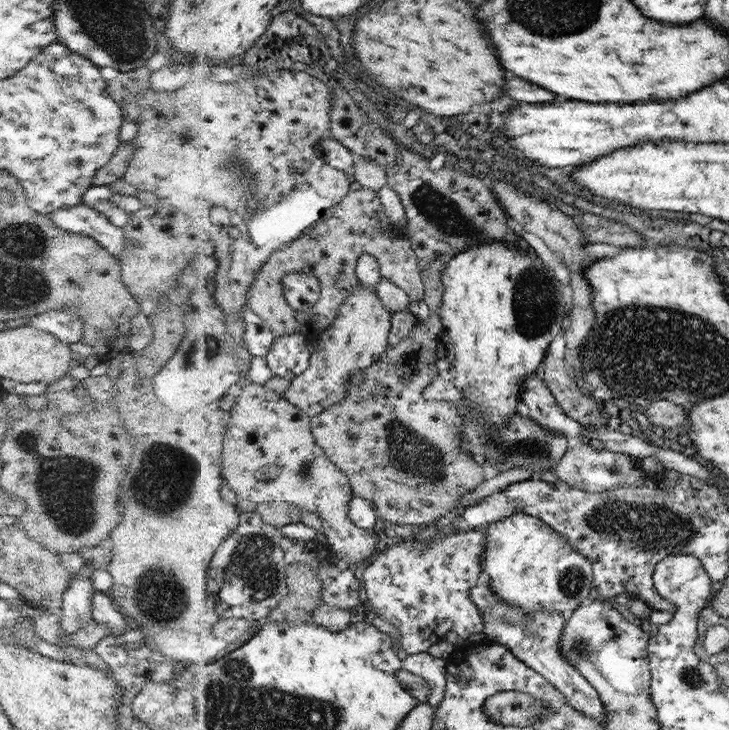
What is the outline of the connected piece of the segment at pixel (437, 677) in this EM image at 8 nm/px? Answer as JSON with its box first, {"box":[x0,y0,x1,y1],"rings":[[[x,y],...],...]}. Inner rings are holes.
{"box":[404,652,446,707],"rings":[[[429,652],[420,654],[404,654],[404,669],[426,678],[432,686],[430,704],[438,707],[444,702],[444,688],[446,686],[446,660],[435,658]]]}

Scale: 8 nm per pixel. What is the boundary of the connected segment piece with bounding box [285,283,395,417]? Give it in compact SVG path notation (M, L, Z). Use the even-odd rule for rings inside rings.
M361 283L359 290L344 303L330 329L314 339L320 349L313 353L310 368L292 381L285 392L287 398L313 417L344 403L350 396L354 376L378 364L388 351L394 314L382 304L375 289Z

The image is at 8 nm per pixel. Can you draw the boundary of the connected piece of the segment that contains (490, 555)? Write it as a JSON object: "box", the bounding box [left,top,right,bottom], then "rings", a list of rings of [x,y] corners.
{"box":[480,510,592,619],"rings":[[[514,510],[506,513],[504,517],[500,520],[495,520],[484,526],[486,530],[486,538],[484,541],[484,546],[486,549],[482,552],[480,561],[480,568],[482,568],[481,573],[489,576],[490,590],[494,594],[498,594],[499,598],[502,598],[506,604],[514,606],[514,608],[522,608],[524,612],[528,614],[534,614],[534,612],[544,612],[544,610],[554,610],[554,612],[560,612],[566,619],[579,608],[580,604],[588,598],[590,590],[592,590],[592,568],[590,568],[590,560],[586,559],[582,554],[576,551],[575,547],[568,542],[564,535],[558,534],[551,526],[548,526],[543,519],[532,517],[528,514],[524,514],[522,511]]]}

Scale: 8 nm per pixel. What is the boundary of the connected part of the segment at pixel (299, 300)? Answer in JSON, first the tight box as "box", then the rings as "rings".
{"box":[284,273,323,311],"rings":[[[295,273],[284,278],[285,296],[292,307],[301,311],[311,309],[323,294],[321,281],[310,274]]]}

